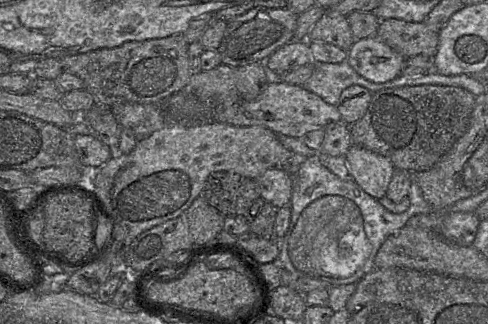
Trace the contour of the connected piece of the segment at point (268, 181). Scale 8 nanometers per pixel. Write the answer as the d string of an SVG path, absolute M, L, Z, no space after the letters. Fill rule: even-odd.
M279 168L268 169L257 179L260 195L266 201L282 208L289 206L293 193L294 178L285 170Z

